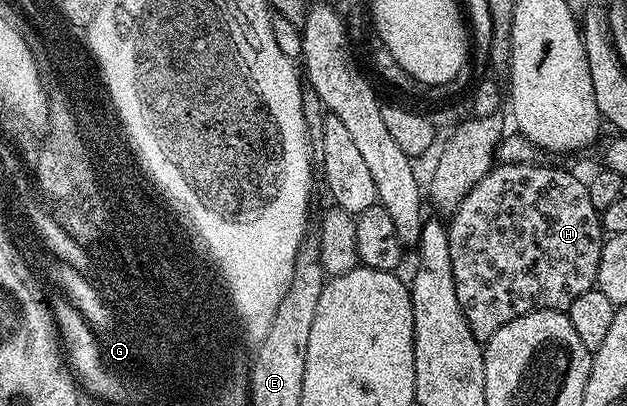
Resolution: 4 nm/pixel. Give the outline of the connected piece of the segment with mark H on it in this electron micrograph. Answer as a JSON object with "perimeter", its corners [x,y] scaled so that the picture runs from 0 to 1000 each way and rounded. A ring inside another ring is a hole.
{"perimeter":[[[863,399],[847,404],[805,404],[796,401],[781,416],[753,468],[734,498],[734,507],[716,534],[718,613],[721,616],[721,685],[727,695],[727,736],[734,744],[734,764],[740,764],[740,783],[753,813],[753,823],[764,842],[774,842],[797,813],[817,783],[829,783],[844,768],[903,768],[938,712],[949,707],[954,695],[954,658],[957,655],[957,626],[963,599],[963,564],[957,515],[944,507],[941,468],[933,441],[914,433],[896,414],[869,414]]]}

